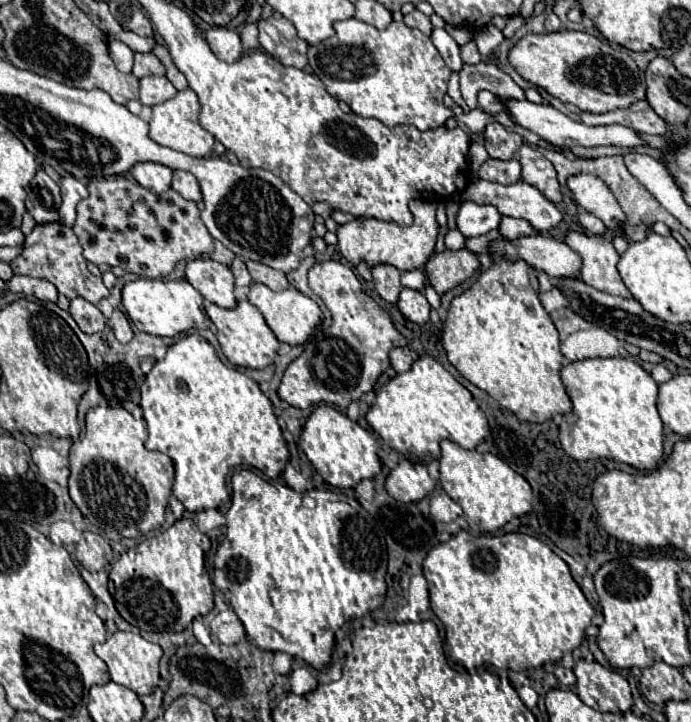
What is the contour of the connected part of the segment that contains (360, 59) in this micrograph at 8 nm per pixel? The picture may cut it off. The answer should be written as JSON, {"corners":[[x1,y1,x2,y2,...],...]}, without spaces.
{"corners":[[359,19,337,21,333,27,337,35,325,41,323,45,311,45,307,53,309,65,313,67,313,75,325,83,331,97,345,101,355,115,373,117,385,123,387,127,405,123,417,127,419,131,427,131,441,127,451,117,451,109,443,105,443,95,447,93,451,71,445,67,439,51,427,35,407,27,403,21,393,21,385,31,377,31,375,27]]}

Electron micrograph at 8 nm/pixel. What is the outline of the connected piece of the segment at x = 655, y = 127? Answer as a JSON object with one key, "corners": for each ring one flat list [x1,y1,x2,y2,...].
{"corners":[[645,99,625,107,617,109,605,115,593,115,593,113,581,113,579,117,585,125,607,125,607,123,621,123,627,127,637,129,639,133,649,133,649,135,665,135,667,123,649,107]]}

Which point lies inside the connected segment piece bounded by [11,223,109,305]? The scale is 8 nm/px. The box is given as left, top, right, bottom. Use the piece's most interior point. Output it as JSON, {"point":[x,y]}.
{"point":[52,252]}

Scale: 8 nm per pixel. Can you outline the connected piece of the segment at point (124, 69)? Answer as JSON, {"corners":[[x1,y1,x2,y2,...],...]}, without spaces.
{"corners":[[111,41,109,43,109,53,115,61,115,67,121,71,121,73,131,73,133,69,133,49,129,45,125,45,123,41]]}

